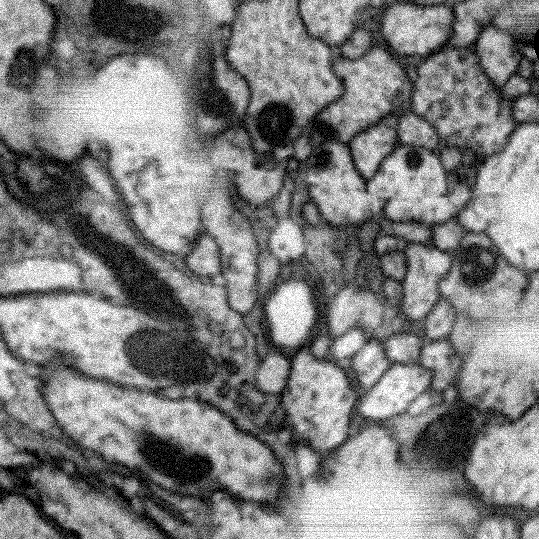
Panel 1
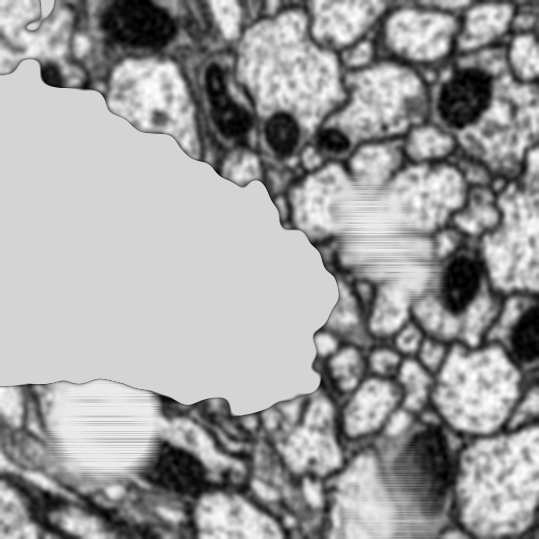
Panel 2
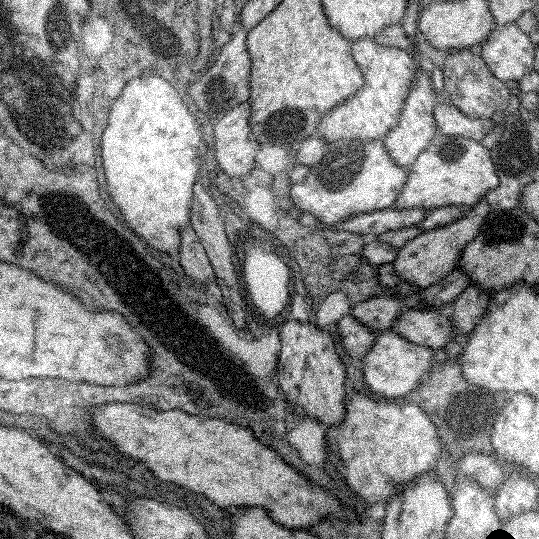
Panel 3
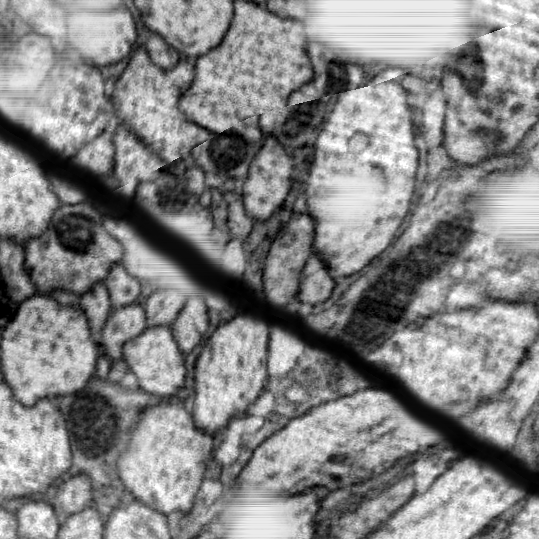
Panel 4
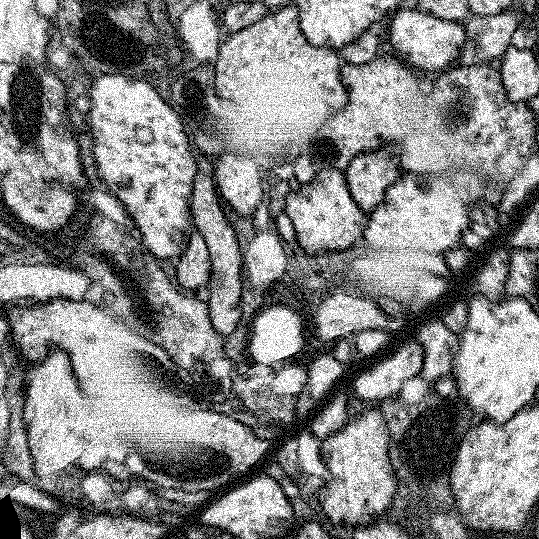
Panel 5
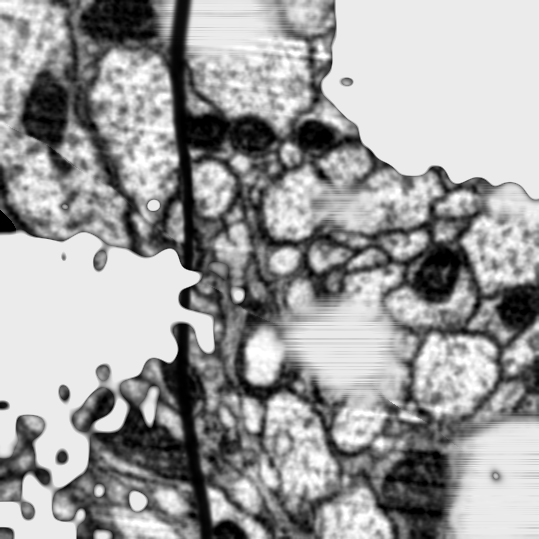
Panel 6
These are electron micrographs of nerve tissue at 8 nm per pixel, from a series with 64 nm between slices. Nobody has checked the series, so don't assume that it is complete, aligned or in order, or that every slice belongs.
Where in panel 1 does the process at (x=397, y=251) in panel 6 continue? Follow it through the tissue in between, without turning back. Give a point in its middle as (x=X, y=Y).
(x=411, y=232)

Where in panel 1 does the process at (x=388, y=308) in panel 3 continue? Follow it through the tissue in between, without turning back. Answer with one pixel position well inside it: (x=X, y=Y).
(x=404, y=348)

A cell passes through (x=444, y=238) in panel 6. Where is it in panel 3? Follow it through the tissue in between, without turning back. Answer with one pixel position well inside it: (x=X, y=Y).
(x=437, y=218)

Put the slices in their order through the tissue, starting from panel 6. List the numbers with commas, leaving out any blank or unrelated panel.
6, 2, 5, 1, 4, 3

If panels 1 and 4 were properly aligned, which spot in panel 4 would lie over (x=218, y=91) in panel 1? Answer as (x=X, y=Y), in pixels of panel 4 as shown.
(x=293, y=121)

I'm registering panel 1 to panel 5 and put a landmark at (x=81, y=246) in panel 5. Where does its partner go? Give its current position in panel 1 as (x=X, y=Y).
(x=81, y=234)

